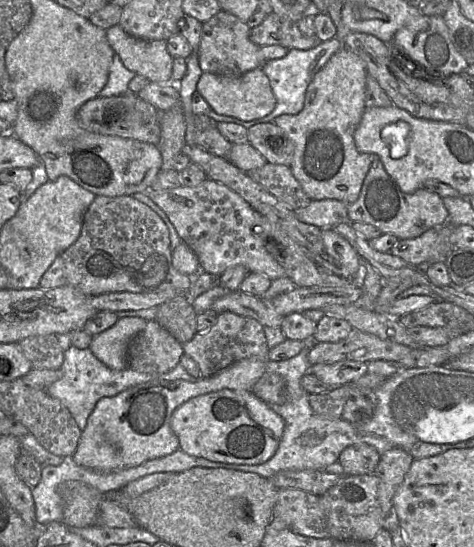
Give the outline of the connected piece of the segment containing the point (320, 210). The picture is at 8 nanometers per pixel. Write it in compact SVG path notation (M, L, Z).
M335 199L312 200L308 206L294 210L294 213L301 222L320 229L333 228L340 223L349 223L347 206Z

